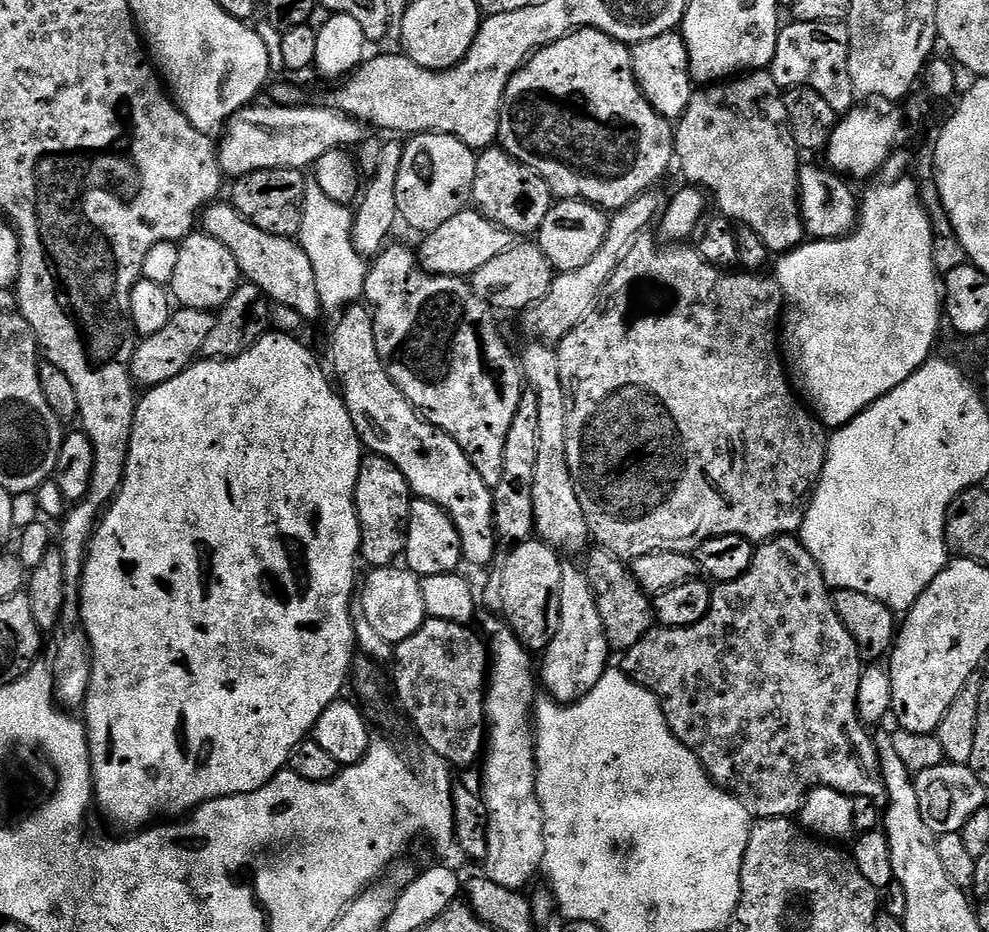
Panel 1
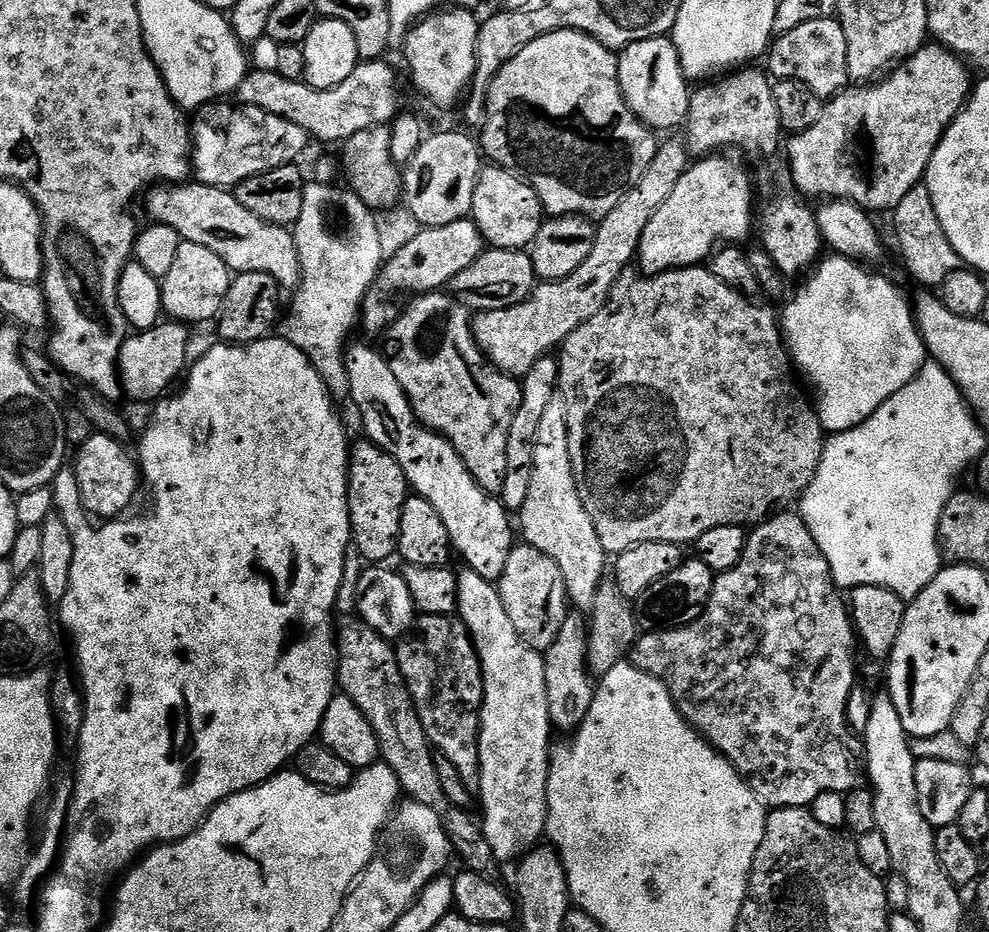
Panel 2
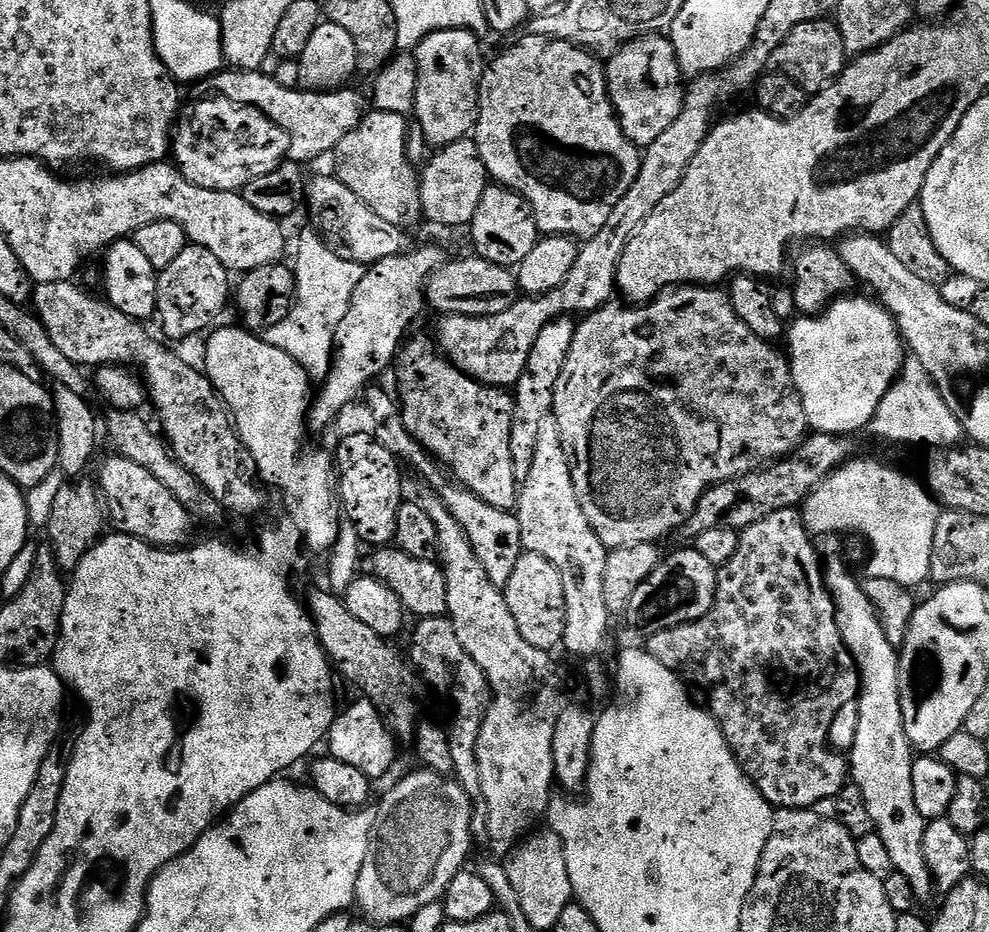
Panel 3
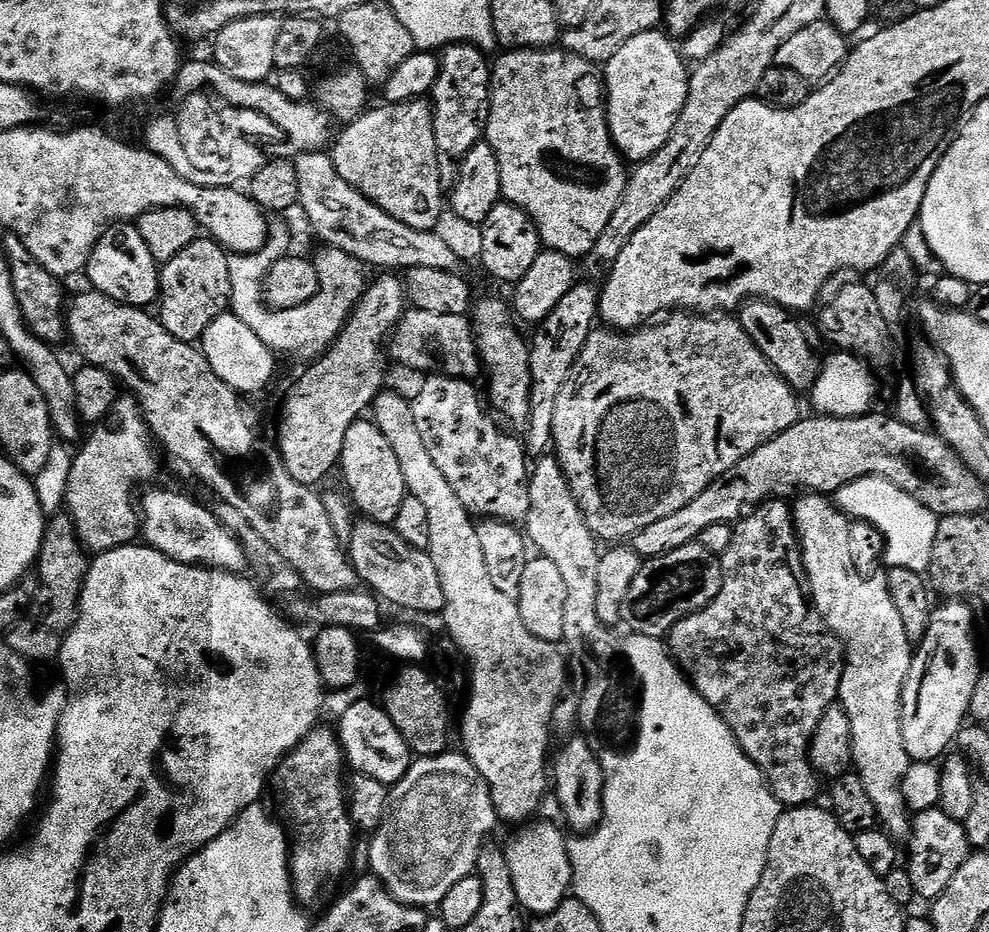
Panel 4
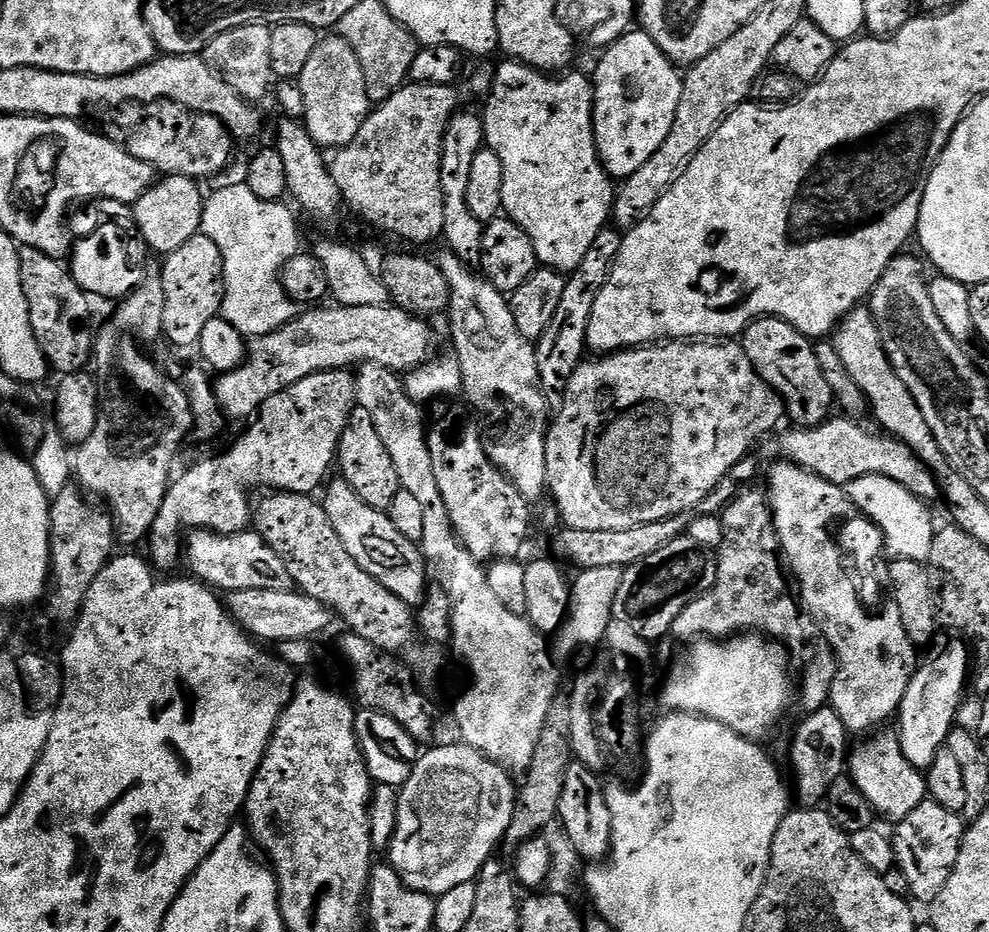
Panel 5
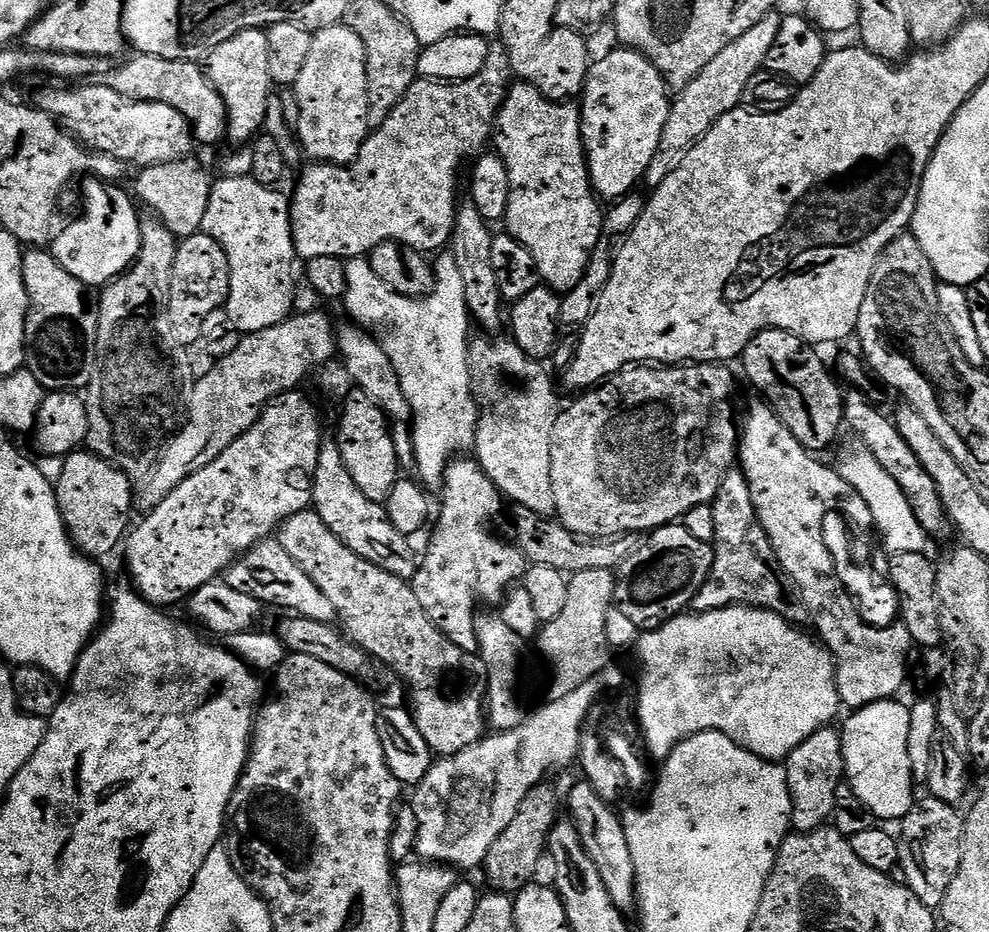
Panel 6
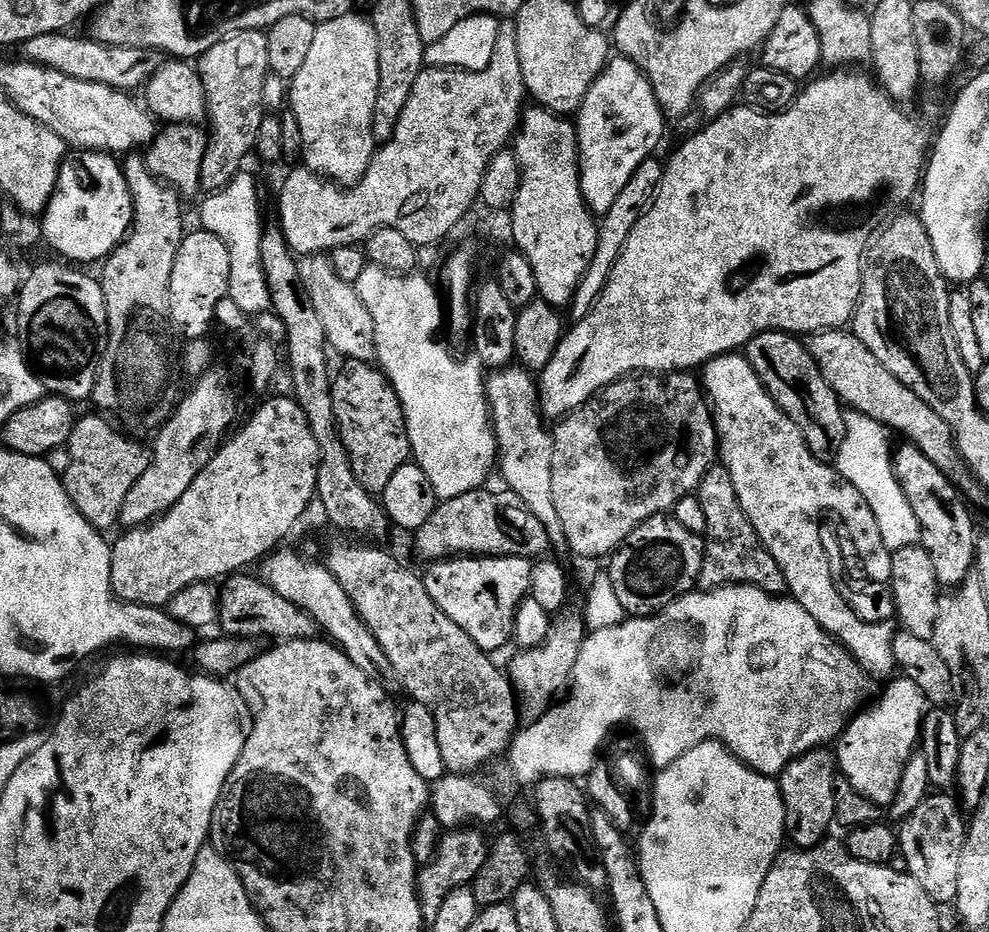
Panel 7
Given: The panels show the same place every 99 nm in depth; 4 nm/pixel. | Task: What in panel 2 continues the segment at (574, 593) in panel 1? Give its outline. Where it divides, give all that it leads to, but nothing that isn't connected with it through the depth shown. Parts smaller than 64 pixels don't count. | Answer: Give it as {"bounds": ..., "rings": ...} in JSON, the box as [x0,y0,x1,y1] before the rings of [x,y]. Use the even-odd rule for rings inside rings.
{"bounds":[543,611,597,734],"rings":[[[569,611],[566,622],[562,622],[562,630],[558,630],[558,638],[554,638],[554,642],[543,653],[552,727],[559,731],[561,728],[562,731],[568,732],[567,734],[575,733],[576,729],[582,726],[582,722],[590,714],[590,706],[596,697],[597,685],[594,683],[592,673],[588,671],[588,626],[589,621],[579,611]]]}

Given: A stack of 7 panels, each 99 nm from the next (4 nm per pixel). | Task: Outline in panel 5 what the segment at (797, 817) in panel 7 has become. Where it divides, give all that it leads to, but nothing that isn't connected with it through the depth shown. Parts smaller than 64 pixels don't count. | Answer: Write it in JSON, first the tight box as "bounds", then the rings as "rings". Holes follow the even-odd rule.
{"bounds":[792,706,850,806],"rings":[[[825,706],[817,712],[807,713],[805,720],[796,728],[796,737],[792,740],[792,772],[796,775],[794,792],[800,795],[799,803],[804,806],[820,806],[828,799],[830,786],[840,776],[845,775],[850,760],[848,739],[850,733],[835,708]]]}

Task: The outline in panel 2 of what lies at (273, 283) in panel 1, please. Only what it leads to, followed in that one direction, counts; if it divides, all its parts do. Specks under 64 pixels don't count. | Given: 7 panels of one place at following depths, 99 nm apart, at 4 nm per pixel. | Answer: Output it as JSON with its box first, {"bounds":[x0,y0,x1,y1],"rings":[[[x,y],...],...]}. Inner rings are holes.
{"bounds":[146,182,300,289],"rings":[[[181,182],[153,187],[146,199],[149,221],[178,230],[181,241],[198,242],[198,246],[214,250],[233,273],[270,274],[270,278],[280,283],[281,289],[299,288],[300,259],[295,235],[277,224],[264,224],[262,218],[250,214],[231,191],[199,182]]]}

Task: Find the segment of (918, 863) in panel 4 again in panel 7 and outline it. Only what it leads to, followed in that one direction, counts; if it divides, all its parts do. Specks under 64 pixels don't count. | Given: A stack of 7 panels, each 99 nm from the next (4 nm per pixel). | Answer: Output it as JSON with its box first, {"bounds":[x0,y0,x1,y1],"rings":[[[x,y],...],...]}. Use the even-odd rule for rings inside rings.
{"bounds":[898,794,966,906],"rings":[[[929,794],[898,828],[898,852],[905,856],[908,875],[930,894],[938,906],[951,905],[958,892],[958,866],[962,866],[962,846],[966,835],[966,816],[955,795]]]}

